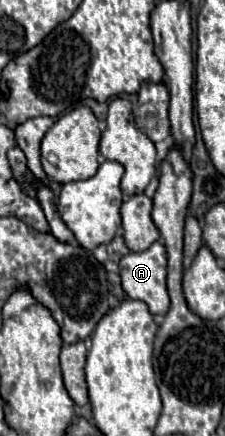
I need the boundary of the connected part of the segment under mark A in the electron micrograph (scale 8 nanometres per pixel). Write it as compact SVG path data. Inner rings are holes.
M153 243L141 253L127 253L121 263L121 285L131 299L145 301L153 315L169 311L167 295L167 249L163 243Z

